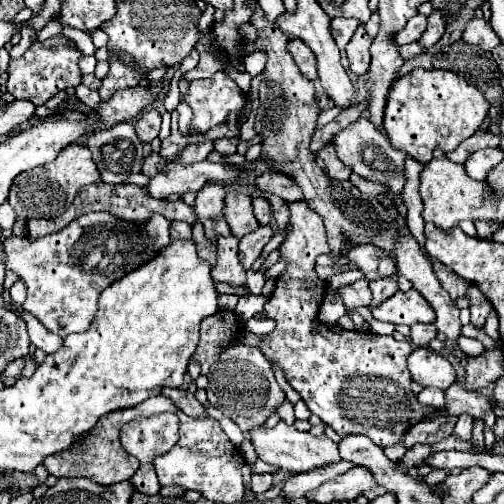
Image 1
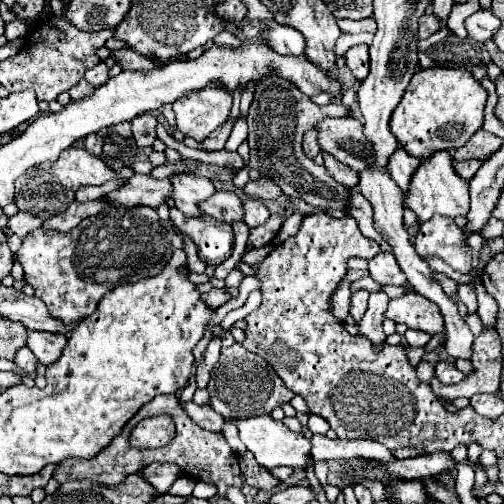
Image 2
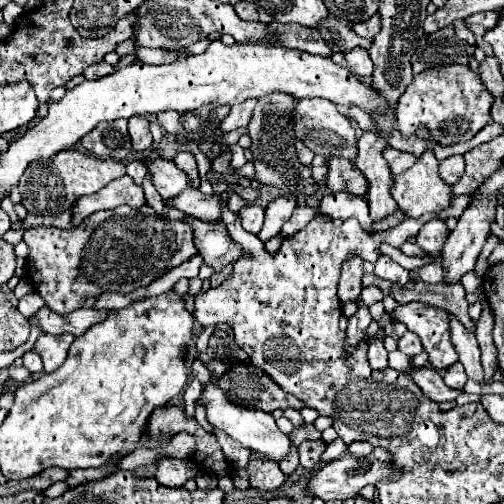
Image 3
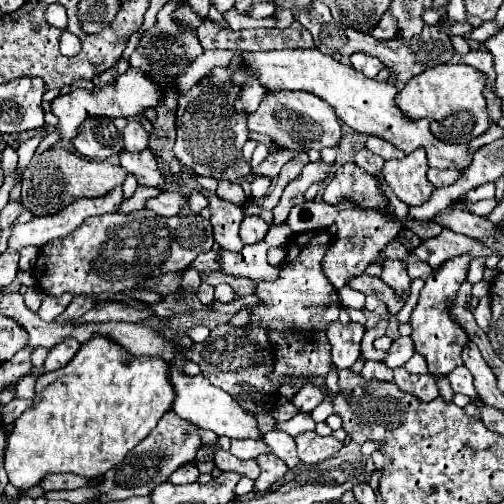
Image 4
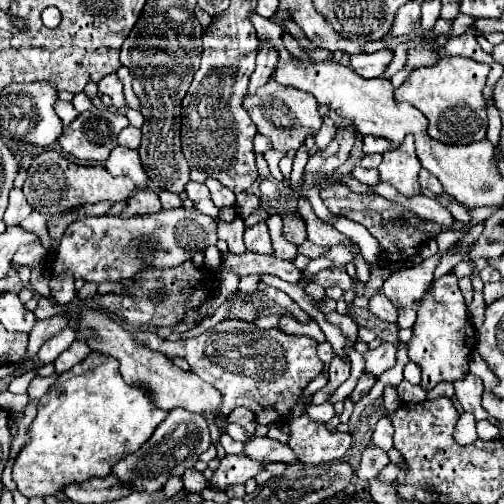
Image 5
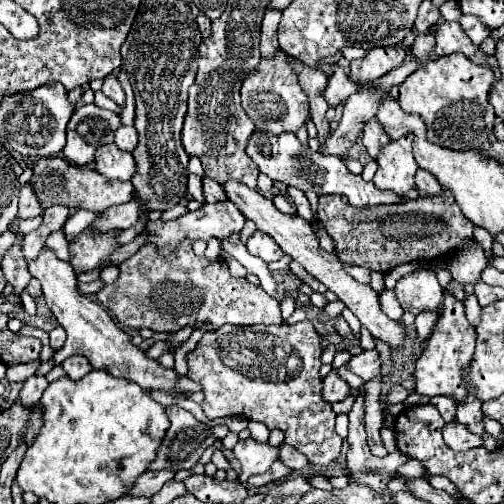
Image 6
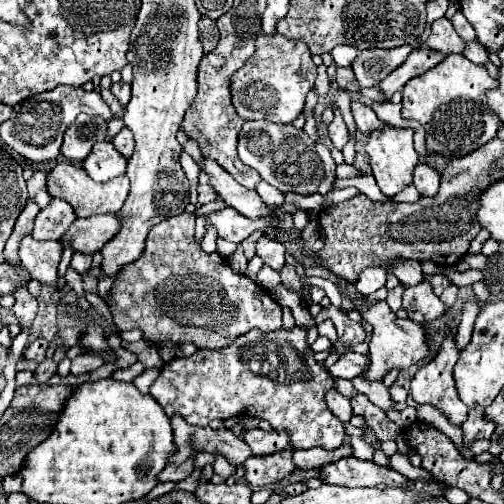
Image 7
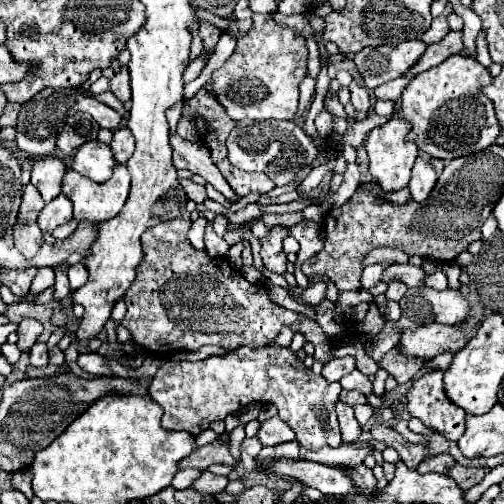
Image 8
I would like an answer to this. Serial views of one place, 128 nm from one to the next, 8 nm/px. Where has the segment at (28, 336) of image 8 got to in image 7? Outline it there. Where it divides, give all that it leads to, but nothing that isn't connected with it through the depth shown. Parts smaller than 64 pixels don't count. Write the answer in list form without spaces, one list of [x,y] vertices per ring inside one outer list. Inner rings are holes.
[[[18,288],[14,292],[14,296],[16,296],[16,304],[14,304],[12,310],[14,310],[14,314],[16,314],[18,322],[20,322],[20,328],[22,330],[28,330],[28,328],[32,328],[32,322],[36,318],[38,302],[36,302],[36,298],[32,298],[28,294],[26,288]]]

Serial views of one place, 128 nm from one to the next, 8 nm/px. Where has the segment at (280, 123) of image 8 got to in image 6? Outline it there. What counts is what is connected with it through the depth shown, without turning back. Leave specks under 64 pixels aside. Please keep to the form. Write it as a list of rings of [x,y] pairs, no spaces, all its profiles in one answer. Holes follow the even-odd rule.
[[[256,130],[248,140],[246,154],[256,162],[260,172],[272,178],[274,182],[282,182],[286,186],[304,184],[304,186],[294,186],[302,192],[312,190],[318,196],[340,194],[340,196],[346,196],[352,206],[376,206],[376,204],[400,202],[400,198],[394,192],[380,192],[374,188],[374,182],[364,182],[360,176],[346,170],[346,164],[340,156],[326,156],[320,150],[310,150],[310,146],[302,144],[292,132],[282,132],[276,136],[264,130]],[[292,176],[298,180],[292,180]]]

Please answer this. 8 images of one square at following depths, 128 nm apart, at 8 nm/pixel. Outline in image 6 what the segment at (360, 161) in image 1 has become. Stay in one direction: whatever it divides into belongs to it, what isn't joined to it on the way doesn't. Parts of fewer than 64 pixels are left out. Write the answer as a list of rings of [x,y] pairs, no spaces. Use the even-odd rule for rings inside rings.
[[[276,50],[272,60],[260,60],[260,64],[246,74],[240,96],[244,112],[254,120],[256,128],[264,128],[264,132],[296,132],[306,124],[308,96],[302,90],[298,74],[290,66],[284,50]]]

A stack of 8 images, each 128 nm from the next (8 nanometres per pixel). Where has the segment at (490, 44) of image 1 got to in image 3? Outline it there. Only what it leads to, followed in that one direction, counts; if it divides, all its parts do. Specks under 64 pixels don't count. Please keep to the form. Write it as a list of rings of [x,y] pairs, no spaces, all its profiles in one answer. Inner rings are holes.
[[[480,12],[480,14],[472,14],[466,18],[466,22],[478,22],[482,24],[486,30],[494,28],[498,22],[498,12]]]

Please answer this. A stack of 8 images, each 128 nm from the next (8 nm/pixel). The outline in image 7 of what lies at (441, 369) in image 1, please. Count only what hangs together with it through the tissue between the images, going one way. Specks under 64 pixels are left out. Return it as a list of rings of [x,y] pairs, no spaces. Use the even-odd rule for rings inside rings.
[[[472,408],[472,410],[468,410],[468,418],[462,424],[464,444],[470,446],[472,442],[482,440],[482,438],[488,440],[488,438],[492,438],[494,430],[496,430],[496,424],[484,416],[484,408]]]

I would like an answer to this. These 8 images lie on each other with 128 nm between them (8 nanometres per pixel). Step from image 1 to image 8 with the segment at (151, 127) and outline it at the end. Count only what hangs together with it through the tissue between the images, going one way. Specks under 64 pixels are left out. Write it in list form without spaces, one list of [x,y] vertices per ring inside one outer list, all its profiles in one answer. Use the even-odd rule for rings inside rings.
[[[122,126],[122,128],[116,128],[114,134],[112,134],[112,142],[110,142],[110,148],[112,148],[112,154],[114,154],[114,160],[118,164],[126,164],[126,160],[132,156],[134,152],[134,136],[132,132]]]

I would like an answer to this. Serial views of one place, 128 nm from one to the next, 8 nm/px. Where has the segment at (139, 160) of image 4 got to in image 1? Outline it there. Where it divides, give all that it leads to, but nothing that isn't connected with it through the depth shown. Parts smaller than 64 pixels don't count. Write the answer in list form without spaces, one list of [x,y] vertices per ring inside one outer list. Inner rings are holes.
[[[204,184],[204,188],[196,192],[194,212],[204,226],[208,240],[216,240],[218,236],[230,236],[222,210],[224,210],[224,188],[220,184]]]

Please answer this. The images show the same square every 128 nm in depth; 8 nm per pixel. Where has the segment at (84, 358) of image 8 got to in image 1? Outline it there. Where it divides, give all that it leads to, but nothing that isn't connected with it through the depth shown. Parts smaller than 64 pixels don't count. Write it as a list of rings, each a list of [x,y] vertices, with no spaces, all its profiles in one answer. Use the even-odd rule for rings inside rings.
[[[24,312],[22,318],[24,318],[26,324],[28,324],[30,342],[32,342],[38,350],[42,350],[42,352],[46,352],[46,354],[54,354],[54,352],[62,346],[62,338],[56,336],[56,334],[52,334],[52,332],[48,332],[48,328],[44,328],[44,324],[40,324],[40,320],[38,320],[36,316]]]

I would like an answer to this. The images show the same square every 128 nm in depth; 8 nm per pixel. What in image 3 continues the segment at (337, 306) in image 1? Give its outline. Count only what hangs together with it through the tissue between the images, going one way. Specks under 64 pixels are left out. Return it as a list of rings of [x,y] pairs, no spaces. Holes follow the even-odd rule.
[[[352,256],[342,264],[340,282],[338,282],[338,296],[340,296],[342,304],[354,302],[360,296],[362,276],[364,276],[362,264],[364,264],[364,260],[360,256]]]

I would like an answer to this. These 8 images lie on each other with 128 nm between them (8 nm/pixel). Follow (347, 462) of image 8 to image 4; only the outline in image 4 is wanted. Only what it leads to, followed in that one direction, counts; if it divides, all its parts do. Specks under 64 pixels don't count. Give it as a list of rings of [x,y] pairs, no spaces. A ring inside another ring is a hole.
[[[244,438],[244,440],[232,440],[230,452],[236,454],[240,460],[250,460],[250,458],[258,458],[262,454],[268,454],[270,446],[264,440]]]

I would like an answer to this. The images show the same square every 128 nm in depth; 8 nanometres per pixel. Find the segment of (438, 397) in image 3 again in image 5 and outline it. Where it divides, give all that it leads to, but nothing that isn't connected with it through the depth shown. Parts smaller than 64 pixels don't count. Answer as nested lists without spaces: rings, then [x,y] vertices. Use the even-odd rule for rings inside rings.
[[[406,380],[400,382],[400,386],[398,386],[398,396],[402,398],[402,402],[422,402],[422,400],[426,400],[424,388],[414,386],[414,384],[406,382]]]

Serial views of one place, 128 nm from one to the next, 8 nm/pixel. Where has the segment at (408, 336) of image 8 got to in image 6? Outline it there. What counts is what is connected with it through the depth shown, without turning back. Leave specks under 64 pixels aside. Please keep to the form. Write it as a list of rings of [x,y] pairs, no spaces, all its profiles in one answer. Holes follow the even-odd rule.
[[[228,180],[222,184],[226,196],[230,202],[236,204],[236,208],[248,218],[252,220],[260,232],[268,234],[282,250],[284,254],[288,254],[292,260],[296,260],[302,268],[306,268],[316,280],[320,280],[328,290],[332,290],[350,310],[352,314],[360,320],[362,326],[366,326],[370,330],[370,334],[374,336],[374,340],[380,340],[384,344],[388,344],[390,348],[400,348],[404,344],[404,338],[406,338],[406,328],[402,322],[398,320],[390,320],[382,308],[380,308],[380,302],[378,302],[378,294],[368,286],[368,284],[360,284],[356,282],[350,274],[344,272],[344,268],[340,266],[338,262],[338,256],[334,254],[328,254],[324,252],[320,246],[318,246],[318,238],[316,234],[312,232],[310,224],[306,220],[302,220],[300,216],[290,216],[290,214],[282,214],[268,198],[264,198],[262,194],[258,194],[256,190],[250,190],[246,188],[244,184],[236,182],[236,180]],[[376,376],[364,384],[364,428],[368,434],[368,448],[374,456],[388,454],[380,440],[380,428],[384,426],[384,412],[380,406],[380,382],[382,376]]]

